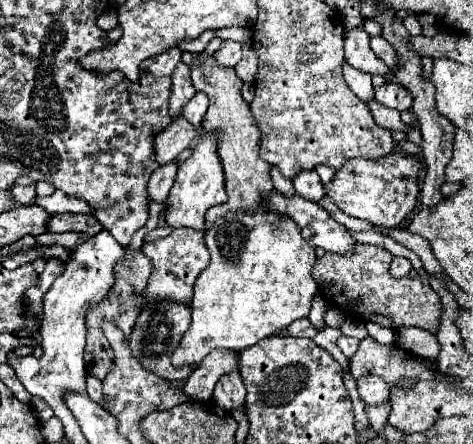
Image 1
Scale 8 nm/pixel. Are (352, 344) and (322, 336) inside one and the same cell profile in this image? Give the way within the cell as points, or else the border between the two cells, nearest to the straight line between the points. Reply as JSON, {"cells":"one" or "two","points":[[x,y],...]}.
{"cells":"two","points":[[343,335],[337,340],[337,344],[340,348],[340,351],[342,351],[342,353],[349,360]]}

